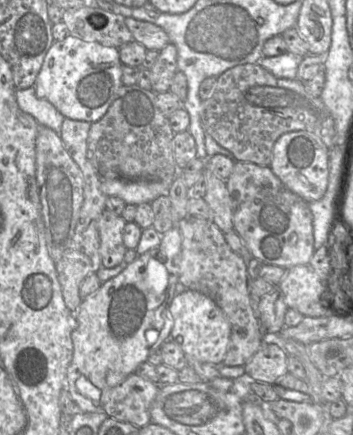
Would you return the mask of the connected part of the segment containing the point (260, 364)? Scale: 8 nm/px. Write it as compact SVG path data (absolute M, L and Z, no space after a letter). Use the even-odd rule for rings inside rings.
M266 340L244 365L247 378L250 381L274 384L279 377L288 372L287 356L277 341Z

